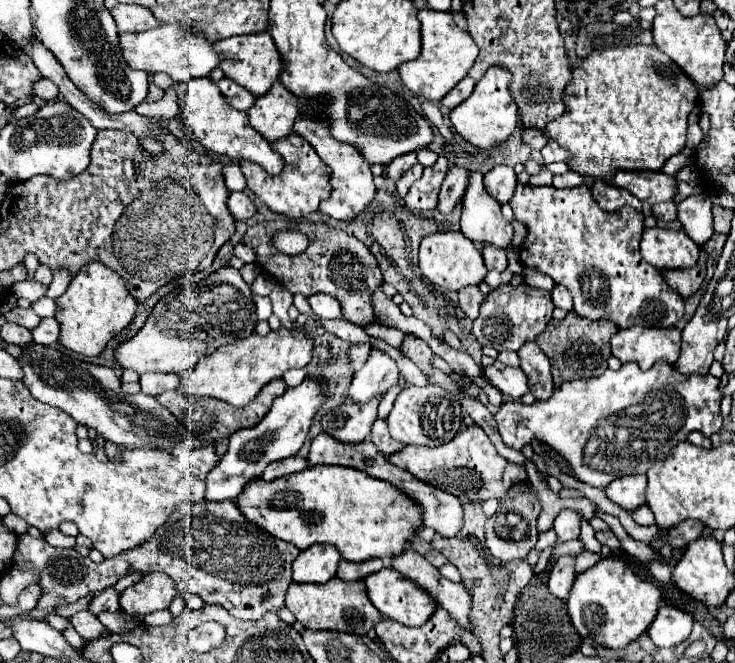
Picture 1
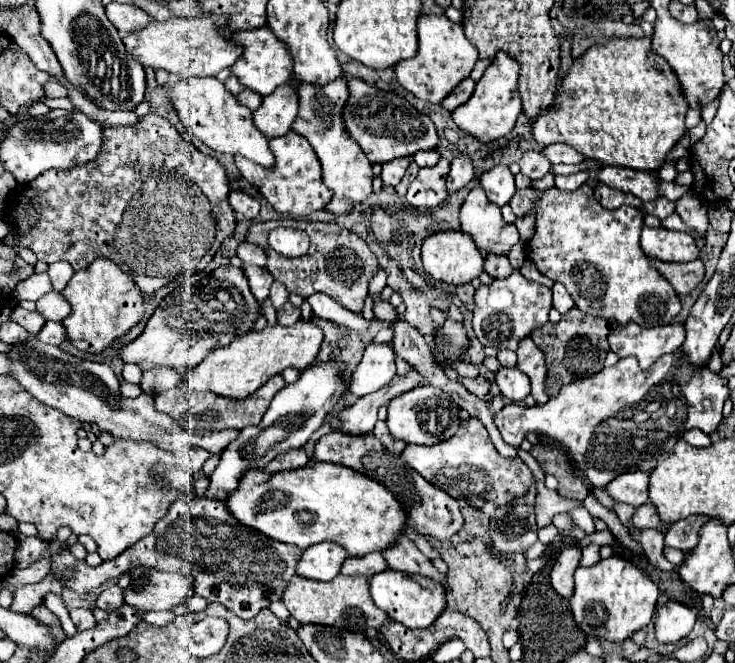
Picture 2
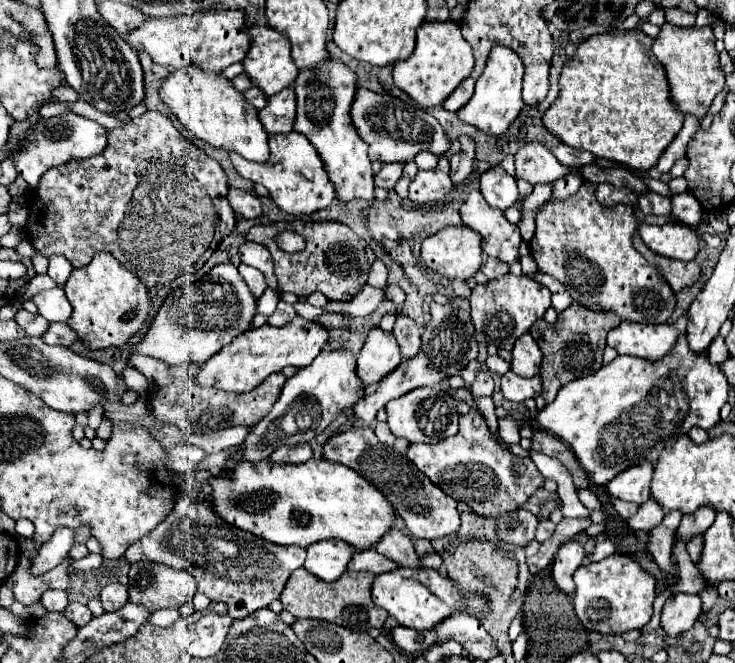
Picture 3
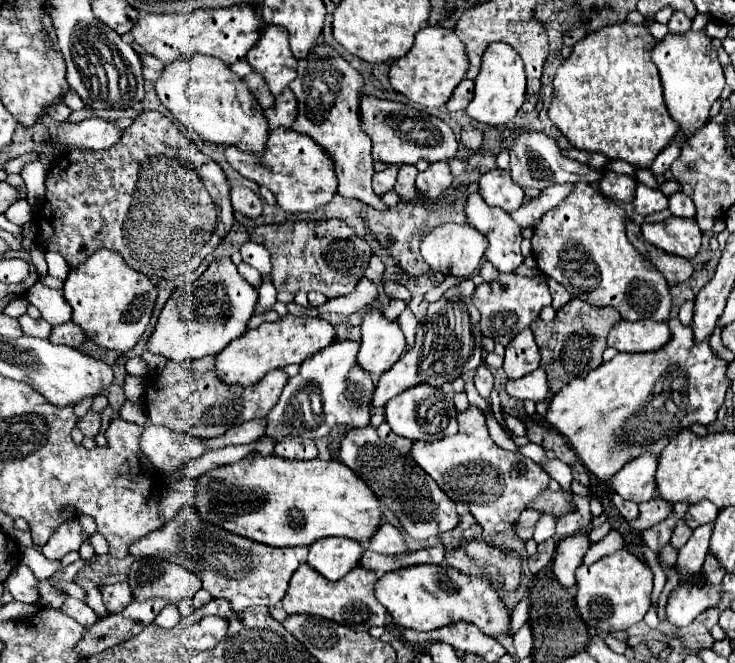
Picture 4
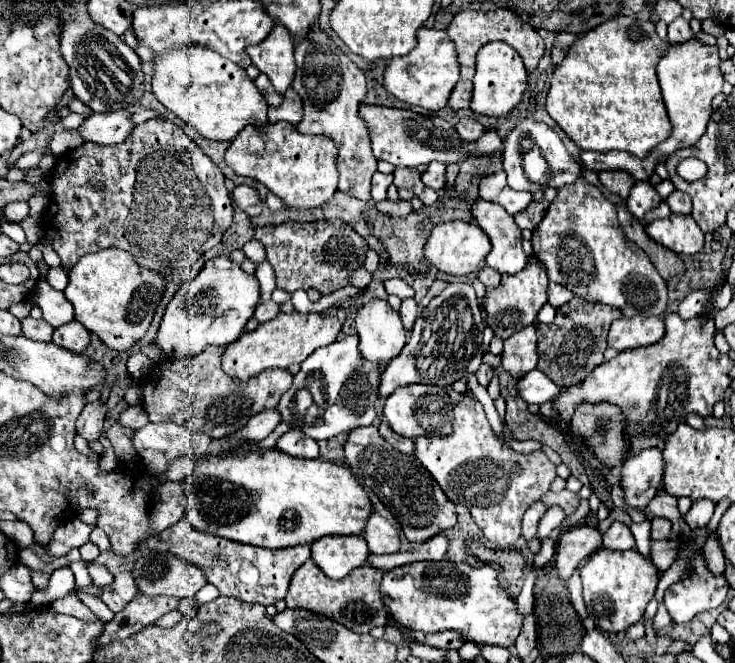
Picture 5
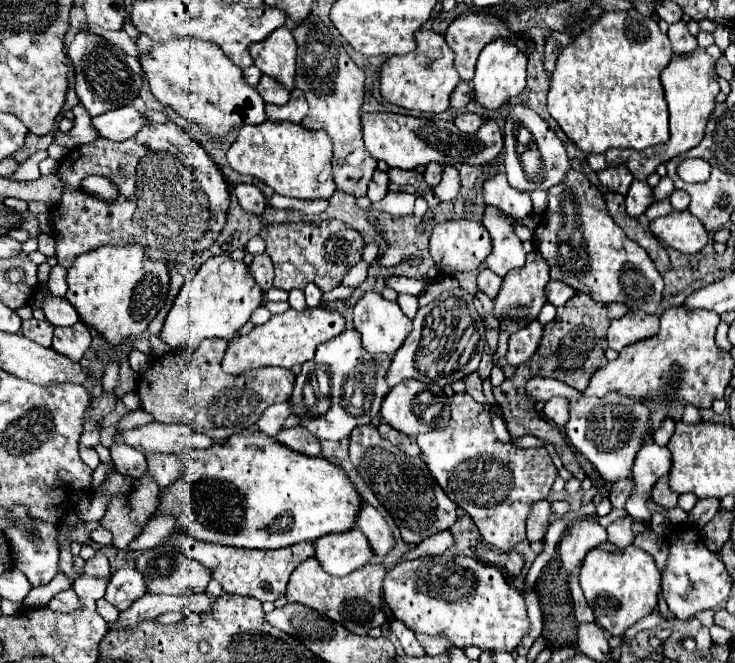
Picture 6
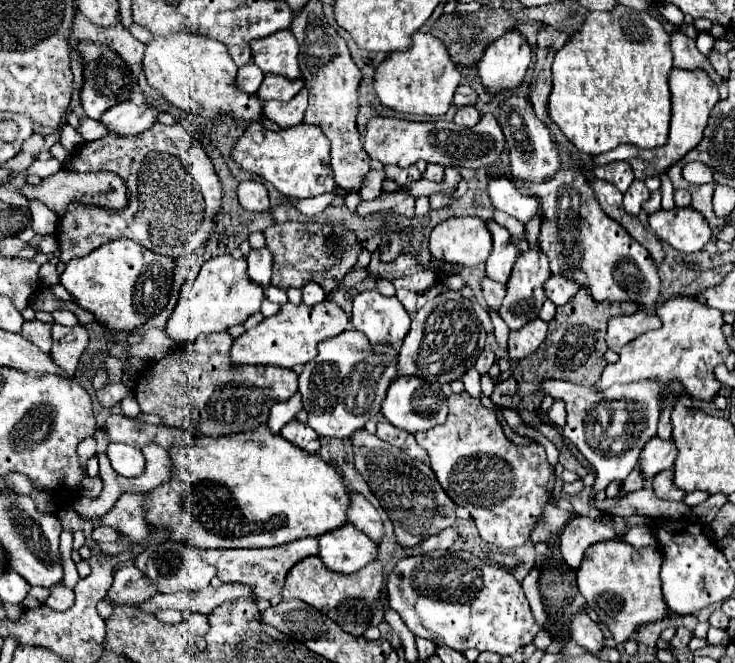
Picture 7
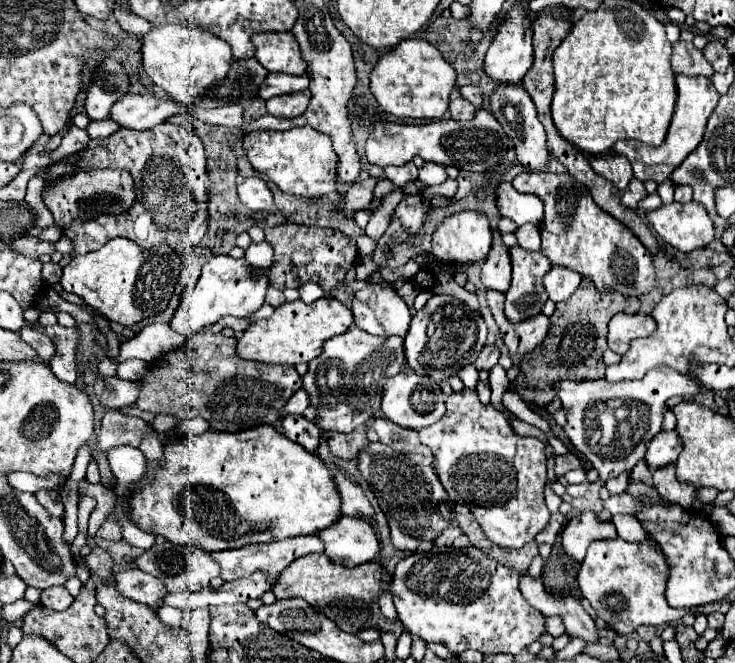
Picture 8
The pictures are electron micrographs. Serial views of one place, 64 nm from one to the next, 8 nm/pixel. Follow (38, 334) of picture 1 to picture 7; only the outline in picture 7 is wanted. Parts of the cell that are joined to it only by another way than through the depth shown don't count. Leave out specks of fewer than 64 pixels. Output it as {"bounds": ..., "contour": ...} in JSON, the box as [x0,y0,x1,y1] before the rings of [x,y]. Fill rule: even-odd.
{"bounds":[51,324,88,378],"contour":[[[53,324],[51,329],[53,339],[53,348],[51,357],[58,368],[62,368],[64,378],[72,378],[78,366],[78,360],[88,344],[88,332],[84,326],[66,327],[59,324]],[[64,348],[64,351],[62,349]],[[60,350],[60,351],[58,351]]]}

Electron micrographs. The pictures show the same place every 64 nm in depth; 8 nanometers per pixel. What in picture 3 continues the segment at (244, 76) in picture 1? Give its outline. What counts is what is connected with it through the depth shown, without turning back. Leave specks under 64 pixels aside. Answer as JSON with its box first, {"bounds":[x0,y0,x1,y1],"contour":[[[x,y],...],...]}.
{"bounds":[242,24,298,96],"contour":[[[268,24],[250,26],[248,32],[252,36],[252,44],[250,44],[246,60],[242,60],[242,64],[244,64],[246,74],[250,76],[250,80],[254,84],[258,84],[268,96],[274,96],[282,88],[292,86],[292,82],[294,82],[294,78],[298,74],[298,68],[296,68],[296,64],[294,64],[294,60],[290,56],[290,42],[286,40],[286,36],[282,36],[278,30],[270,28]]]}

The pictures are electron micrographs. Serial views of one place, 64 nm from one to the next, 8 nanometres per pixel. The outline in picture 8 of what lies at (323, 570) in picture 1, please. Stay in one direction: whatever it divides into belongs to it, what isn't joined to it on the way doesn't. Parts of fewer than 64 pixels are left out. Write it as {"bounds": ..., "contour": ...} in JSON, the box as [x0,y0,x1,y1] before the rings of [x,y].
{"bounds":[318,516,380,564],"contour":[[[340,516],[318,536],[326,544],[324,554],[338,564],[364,564],[374,560],[380,552],[376,532],[368,520],[362,520],[362,516]]]}

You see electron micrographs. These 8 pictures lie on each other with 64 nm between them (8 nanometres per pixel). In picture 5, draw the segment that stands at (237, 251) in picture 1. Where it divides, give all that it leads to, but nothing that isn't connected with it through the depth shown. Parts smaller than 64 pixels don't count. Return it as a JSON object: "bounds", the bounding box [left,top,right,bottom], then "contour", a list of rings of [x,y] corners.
{"bounds":[242,240,266,264],"contour":[[[250,240],[242,250],[244,250],[246,258],[250,258],[254,264],[266,260],[266,252],[264,252],[264,248],[262,248],[262,242],[258,242],[258,240]]]}

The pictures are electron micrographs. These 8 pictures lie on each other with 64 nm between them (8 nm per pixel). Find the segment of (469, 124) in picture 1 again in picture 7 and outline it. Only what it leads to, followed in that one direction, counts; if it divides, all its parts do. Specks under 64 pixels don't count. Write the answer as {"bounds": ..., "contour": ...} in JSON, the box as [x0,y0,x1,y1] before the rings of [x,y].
{"bounds":[478,30,532,92],"contour":[[[510,30],[490,42],[478,64],[480,82],[490,92],[514,90],[522,84],[530,66],[532,50],[518,30]]]}

